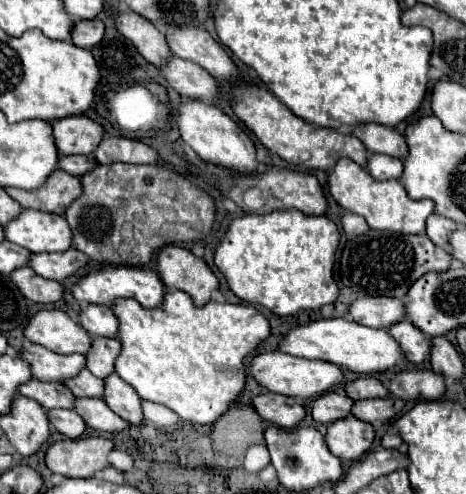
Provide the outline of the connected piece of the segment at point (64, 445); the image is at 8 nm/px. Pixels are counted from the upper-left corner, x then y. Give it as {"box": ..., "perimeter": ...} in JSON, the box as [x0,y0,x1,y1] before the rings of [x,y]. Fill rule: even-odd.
{"box":[45,437,113,477],"perimeter":[[[105,437],[65,439],[47,449],[45,463],[53,473],[65,477],[93,477],[97,471],[107,469],[111,463],[107,455],[113,451],[113,443]]]}

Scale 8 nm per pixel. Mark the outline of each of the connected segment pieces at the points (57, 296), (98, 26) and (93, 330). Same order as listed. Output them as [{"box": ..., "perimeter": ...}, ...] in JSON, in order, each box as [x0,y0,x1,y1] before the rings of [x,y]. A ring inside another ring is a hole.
[{"box":[11,267,65,305],"perimeter":[[[21,267],[21,269],[13,271],[11,279],[17,283],[21,293],[35,303],[45,303],[45,305],[57,303],[65,295],[65,289],[59,281],[43,279],[41,275],[33,273],[33,269],[29,269],[29,267]]]},{"box":[73,19,105,49],"perimeter":[[[101,19],[91,21],[77,21],[73,27],[73,43],[85,49],[95,47],[105,35],[105,25]]]},{"box":[81,305,117,337],"perimeter":[[[89,305],[81,309],[81,325],[93,335],[93,337],[117,337],[117,317],[113,309],[107,309],[107,305]]]}]

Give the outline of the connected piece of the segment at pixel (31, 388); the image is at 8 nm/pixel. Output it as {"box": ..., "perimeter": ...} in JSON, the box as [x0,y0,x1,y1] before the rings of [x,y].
{"box":[19,379,75,411],"perimeter":[[[33,379],[25,385],[21,385],[19,393],[23,397],[35,399],[47,411],[51,411],[51,409],[73,409],[73,405],[75,405],[73,393],[69,393],[69,389],[61,383],[43,383],[43,381]]]}

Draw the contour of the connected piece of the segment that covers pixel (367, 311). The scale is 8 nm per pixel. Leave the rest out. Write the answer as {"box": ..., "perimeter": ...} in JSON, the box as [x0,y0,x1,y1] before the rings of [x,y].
{"box":[349,297,407,329],"perimeter":[[[365,297],[357,299],[349,307],[351,319],[367,327],[385,327],[389,329],[397,321],[407,317],[405,303],[395,297]]]}

